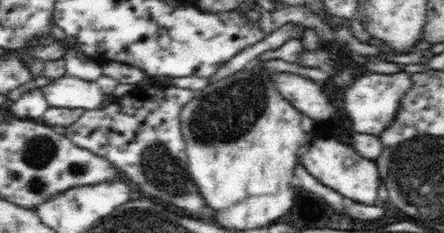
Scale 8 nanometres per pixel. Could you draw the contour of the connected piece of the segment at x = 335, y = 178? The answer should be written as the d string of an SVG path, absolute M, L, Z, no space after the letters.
M316 138L308 152L300 156L300 162L306 166L306 170L318 179L322 184L332 188L343 197L350 200L372 206L378 198L378 170L376 164L369 158L364 158L358 154L354 147L347 142L336 140L336 138Z

